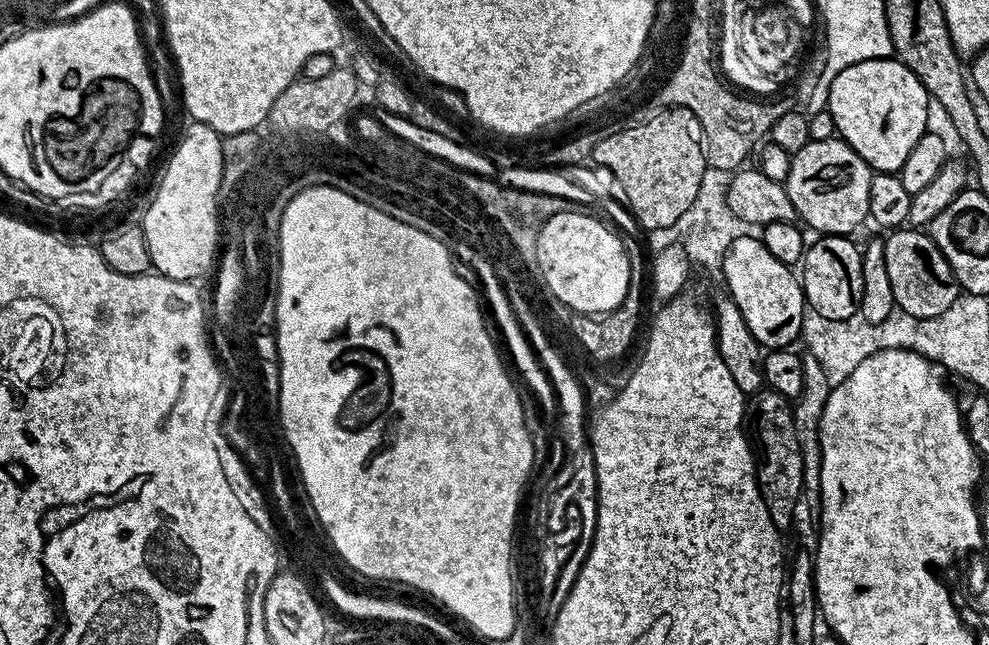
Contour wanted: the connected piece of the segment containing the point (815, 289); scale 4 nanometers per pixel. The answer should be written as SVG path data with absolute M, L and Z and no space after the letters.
M847 235L816 238L804 250L802 287L806 304L822 314L823 318L850 319L860 311L862 302L862 258L861 249Z

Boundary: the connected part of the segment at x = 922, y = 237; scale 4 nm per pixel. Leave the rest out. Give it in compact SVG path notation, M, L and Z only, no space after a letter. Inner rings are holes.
M902 226L893 229L883 241L886 272L890 286L893 287L896 307L912 316L936 317L952 306L961 295L962 289L952 268L929 233L918 228Z

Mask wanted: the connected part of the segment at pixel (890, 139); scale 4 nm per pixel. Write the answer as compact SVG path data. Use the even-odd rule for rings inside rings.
M889 58L846 66L846 70L842 70L842 74L838 74L830 86L826 111L834 118L839 139L845 140L867 162L869 168L876 172L899 173L910 150L914 150L918 138L922 138L929 127L928 104L930 97L920 79L902 61Z

